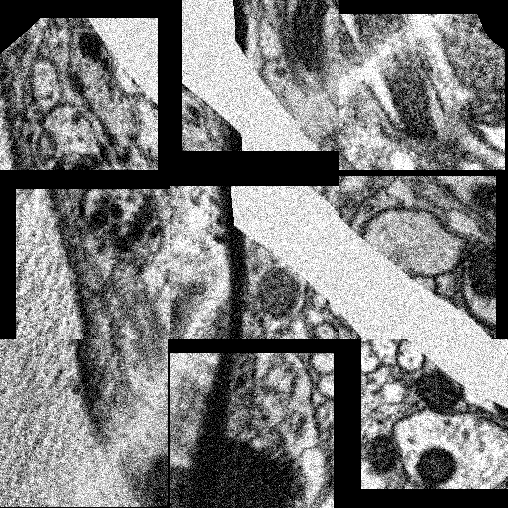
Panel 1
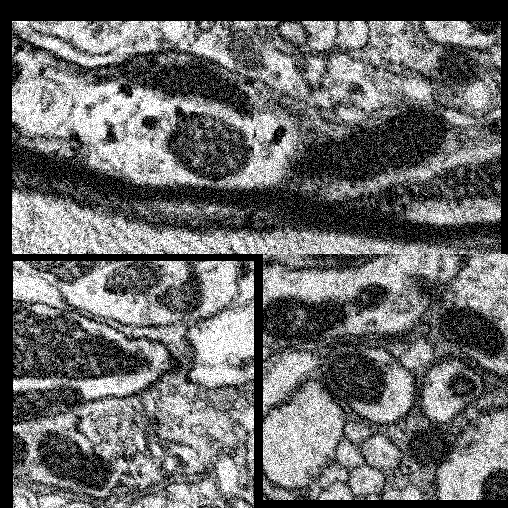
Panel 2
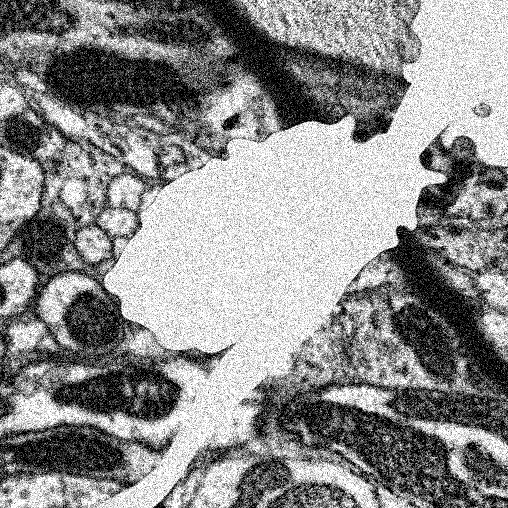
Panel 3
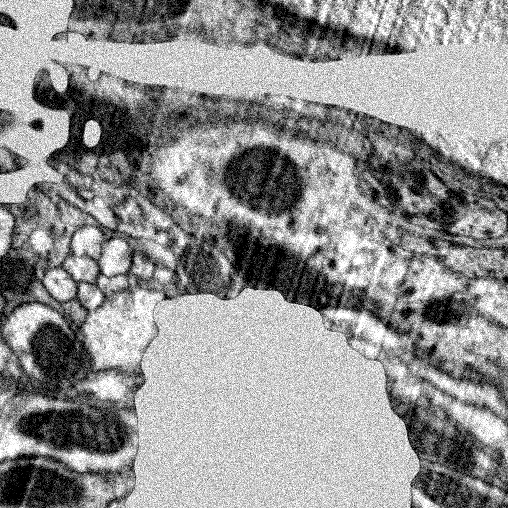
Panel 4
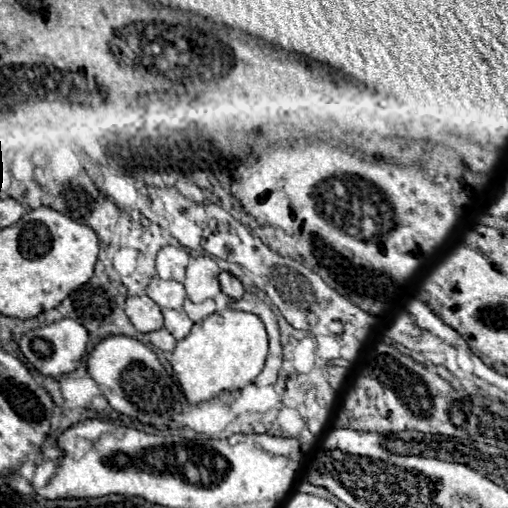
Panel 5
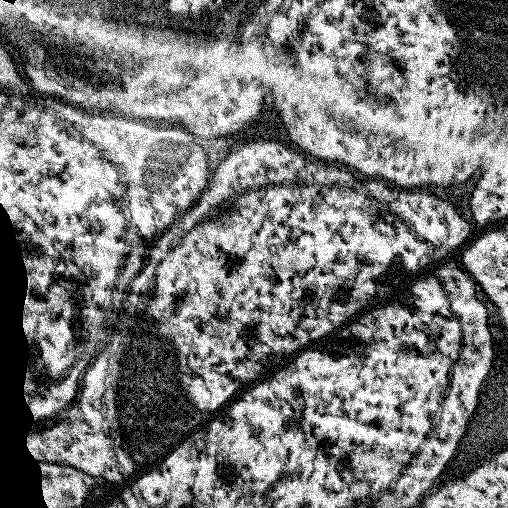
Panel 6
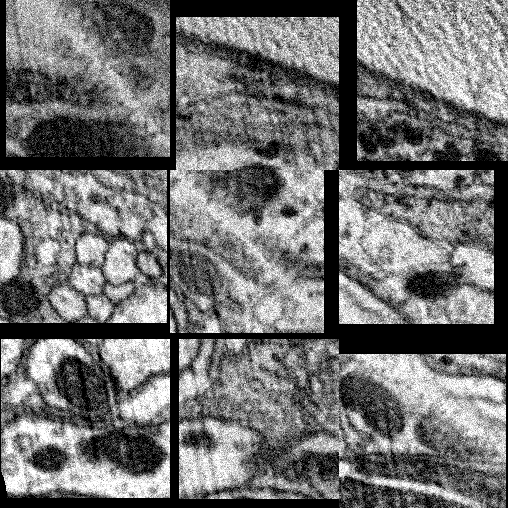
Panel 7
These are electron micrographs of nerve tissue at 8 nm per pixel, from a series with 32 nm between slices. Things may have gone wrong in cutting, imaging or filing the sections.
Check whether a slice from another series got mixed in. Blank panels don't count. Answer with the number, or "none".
6

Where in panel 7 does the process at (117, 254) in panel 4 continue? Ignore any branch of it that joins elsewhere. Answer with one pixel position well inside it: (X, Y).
(121, 266)

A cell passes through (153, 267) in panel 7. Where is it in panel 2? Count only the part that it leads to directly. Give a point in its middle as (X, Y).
(295, 33)

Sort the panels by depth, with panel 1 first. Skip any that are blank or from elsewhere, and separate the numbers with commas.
1, 4, 3, 5, 2, 7

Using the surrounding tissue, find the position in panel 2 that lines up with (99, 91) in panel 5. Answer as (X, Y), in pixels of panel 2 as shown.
(439, 188)

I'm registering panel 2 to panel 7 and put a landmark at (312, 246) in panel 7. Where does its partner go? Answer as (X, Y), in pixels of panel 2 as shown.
(120, 95)

